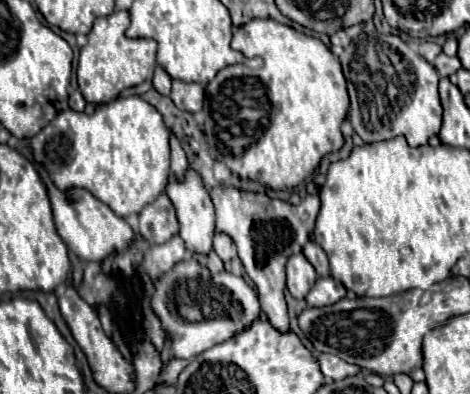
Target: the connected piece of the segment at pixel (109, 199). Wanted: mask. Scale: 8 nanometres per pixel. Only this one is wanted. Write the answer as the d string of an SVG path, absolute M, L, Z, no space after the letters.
M122 96L116 102L110 102L98 108L94 114L64 110L60 112L48 126L44 126L32 140L30 140L30 162L34 166L42 166L52 180L52 184L60 192L68 192L72 188L84 188L104 204L112 208L116 216L130 216L140 214L140 210L154 202L168 184L170 178L170 130L162 122L162 114L142 100L140 96Z

